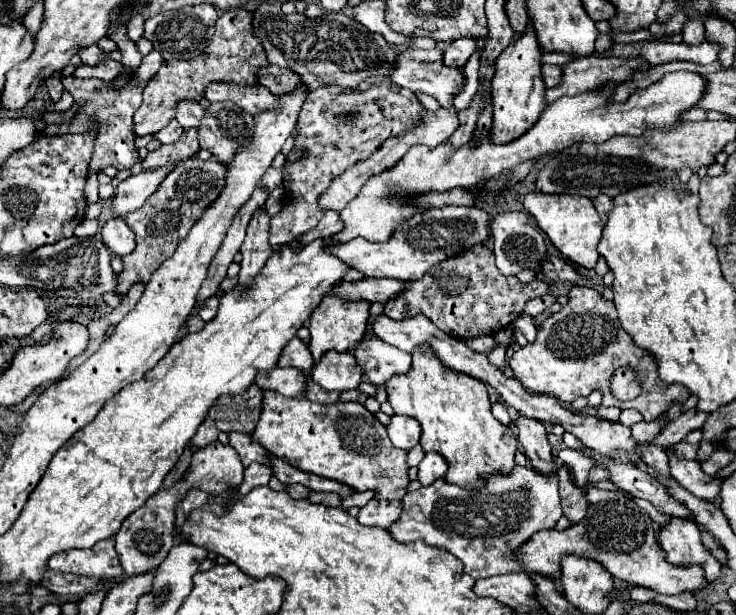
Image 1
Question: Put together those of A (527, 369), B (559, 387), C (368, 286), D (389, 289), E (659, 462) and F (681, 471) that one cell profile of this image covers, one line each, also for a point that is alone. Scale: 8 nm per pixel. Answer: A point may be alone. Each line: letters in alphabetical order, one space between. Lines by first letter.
A B
C D
E
F

